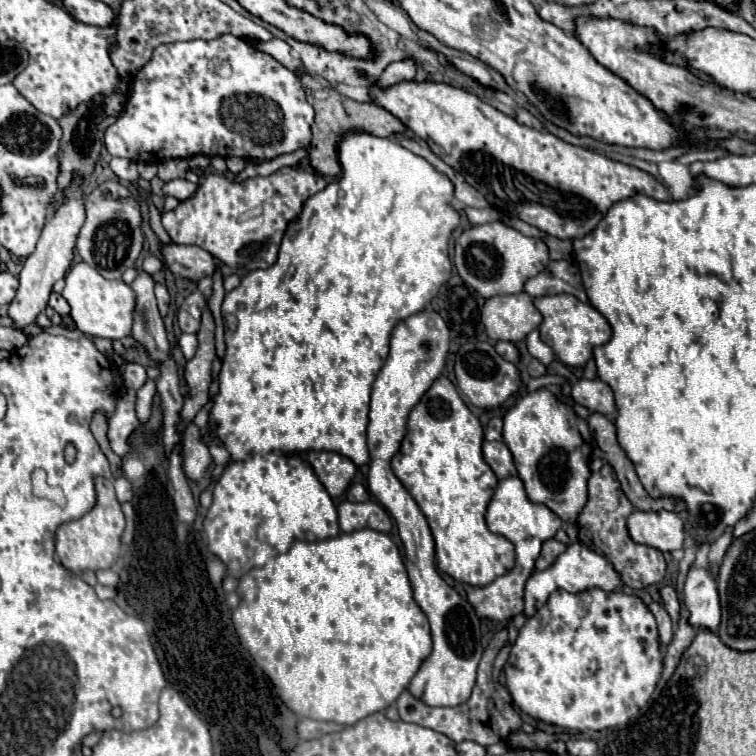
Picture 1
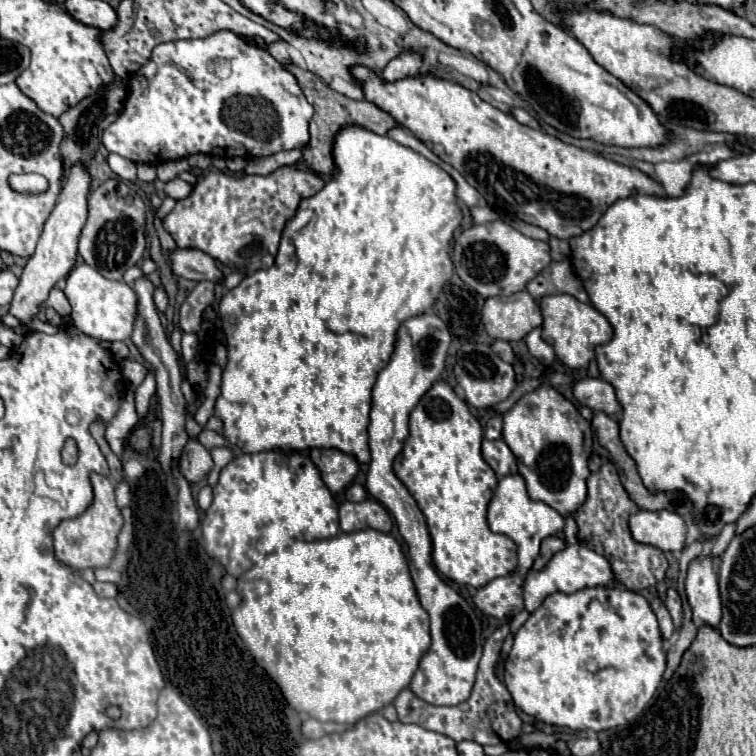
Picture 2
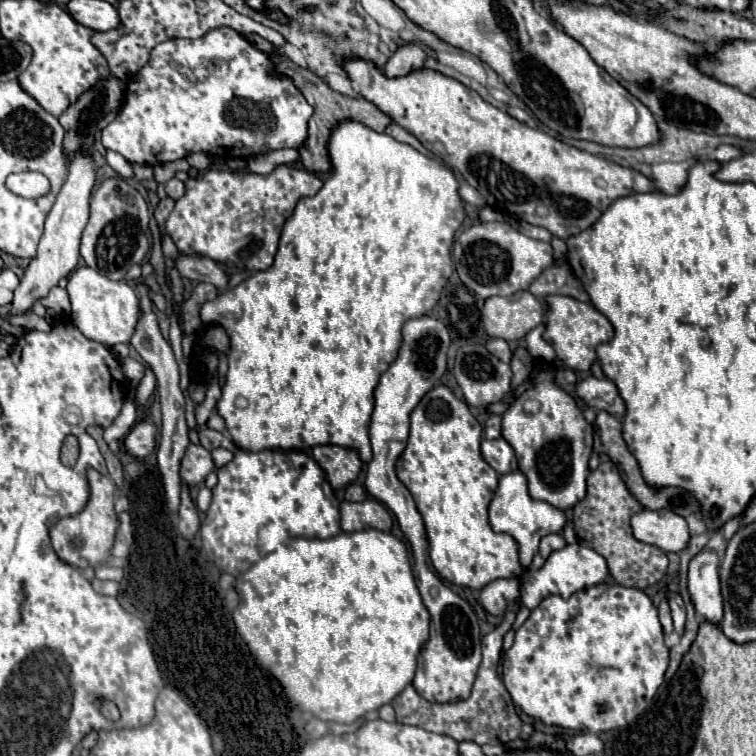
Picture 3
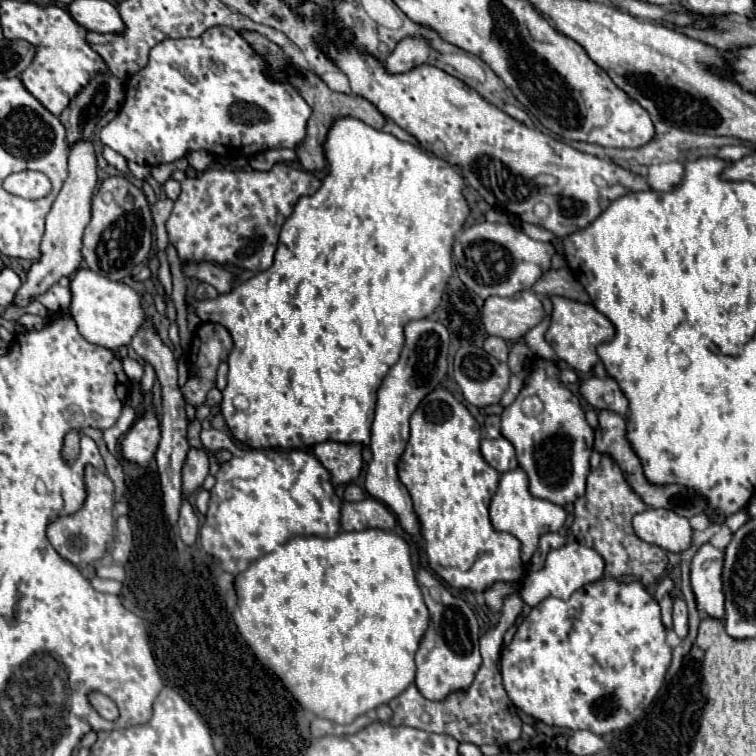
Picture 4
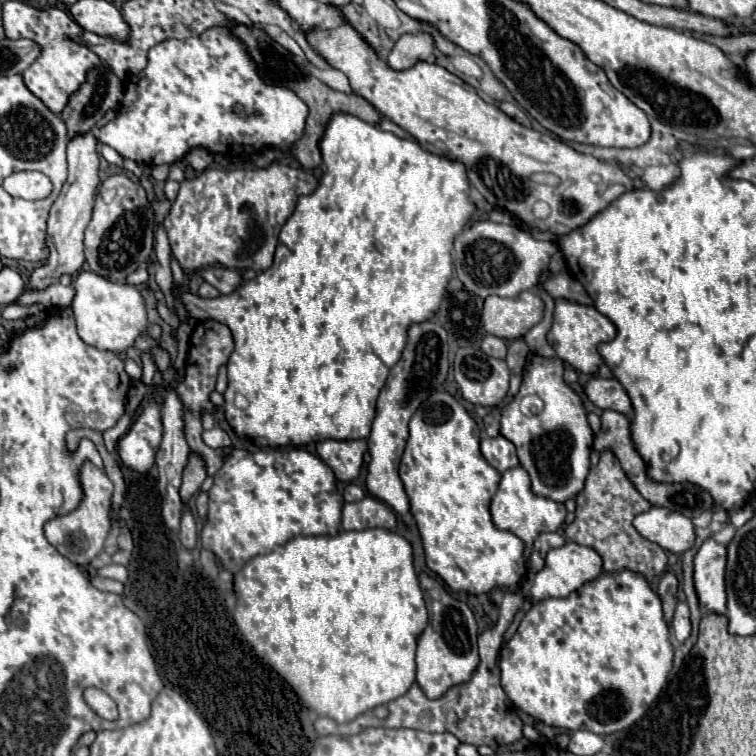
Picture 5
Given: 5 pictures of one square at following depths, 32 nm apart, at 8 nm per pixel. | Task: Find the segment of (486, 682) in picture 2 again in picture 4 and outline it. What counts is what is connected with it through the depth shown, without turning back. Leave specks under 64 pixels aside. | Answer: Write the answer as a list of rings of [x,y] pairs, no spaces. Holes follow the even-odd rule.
[[[518,592],[504,598],[500,612],[502,616],[500,616],[498,624],[480,638],[482,664],[468,690],[458,690],[458,692],[448,694],[444,700],[432,702],[420,694],[416,684],[410,684],[402,696],[398,696],[390,702],[392,718],[388,724],[400,726],[400,718],[402,718],[402,726],[420,728],[420,730],[438,732],[438,734],[452,734],[458,742],[472,742],[476,746],[482,746],[482,744],[502,746],[502,744],[518,740],[522,736],[522,720],[518,718],[516,706],[512,704],[512,700],[508,698],[508,694],[502,686],[498,660],[500,660],[500,650],[502,650],[502,636],[514,624],[516,616],[522,612],[522,606],[524,606],[524,602]]]

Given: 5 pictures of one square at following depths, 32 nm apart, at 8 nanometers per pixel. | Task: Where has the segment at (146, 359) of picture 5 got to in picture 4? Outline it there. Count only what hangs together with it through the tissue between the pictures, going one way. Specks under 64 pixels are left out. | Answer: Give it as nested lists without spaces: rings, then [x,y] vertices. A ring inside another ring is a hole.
[[[144,364],[144,376],[142,376],[142,390],[144,390],[144,394],[148,394],[148,392],[152,392],[152,386],[154,386],[154,378],[156,378],[156,372],[154,372],[154,368],[152,368],[152,364]]]

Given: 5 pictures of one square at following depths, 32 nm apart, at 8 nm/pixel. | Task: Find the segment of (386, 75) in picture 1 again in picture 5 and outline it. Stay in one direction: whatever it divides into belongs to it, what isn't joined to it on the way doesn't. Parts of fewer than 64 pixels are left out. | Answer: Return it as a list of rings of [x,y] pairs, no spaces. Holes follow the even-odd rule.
[[[426,32],[416,34],[402,34],[398,42],[394,44],[388,64],[394,70],[406,70],[408,66],[414,66],[420,60],[428,60],[434,50],[434,38]]]

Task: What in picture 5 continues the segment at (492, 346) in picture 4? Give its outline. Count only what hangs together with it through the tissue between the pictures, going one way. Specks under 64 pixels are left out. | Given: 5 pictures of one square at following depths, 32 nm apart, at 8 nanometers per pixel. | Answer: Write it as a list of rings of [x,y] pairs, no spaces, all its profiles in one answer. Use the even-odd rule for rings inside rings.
[[[490,334],[482,340],[482,346],[480,348],[482,348],[484,354],[488,354],[492,358],[504,360],[504,356],[506,356],[506,344],[504,344],[504,340],[502,338],[496,338],[496,336],[490,336]]]

